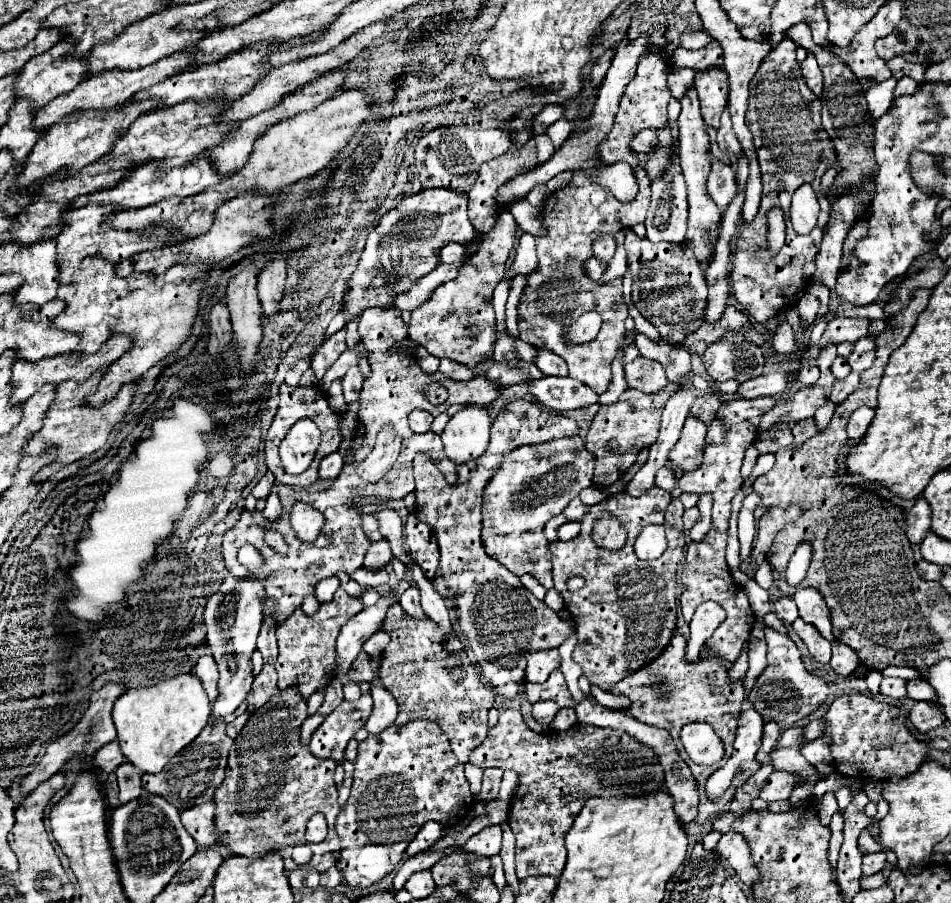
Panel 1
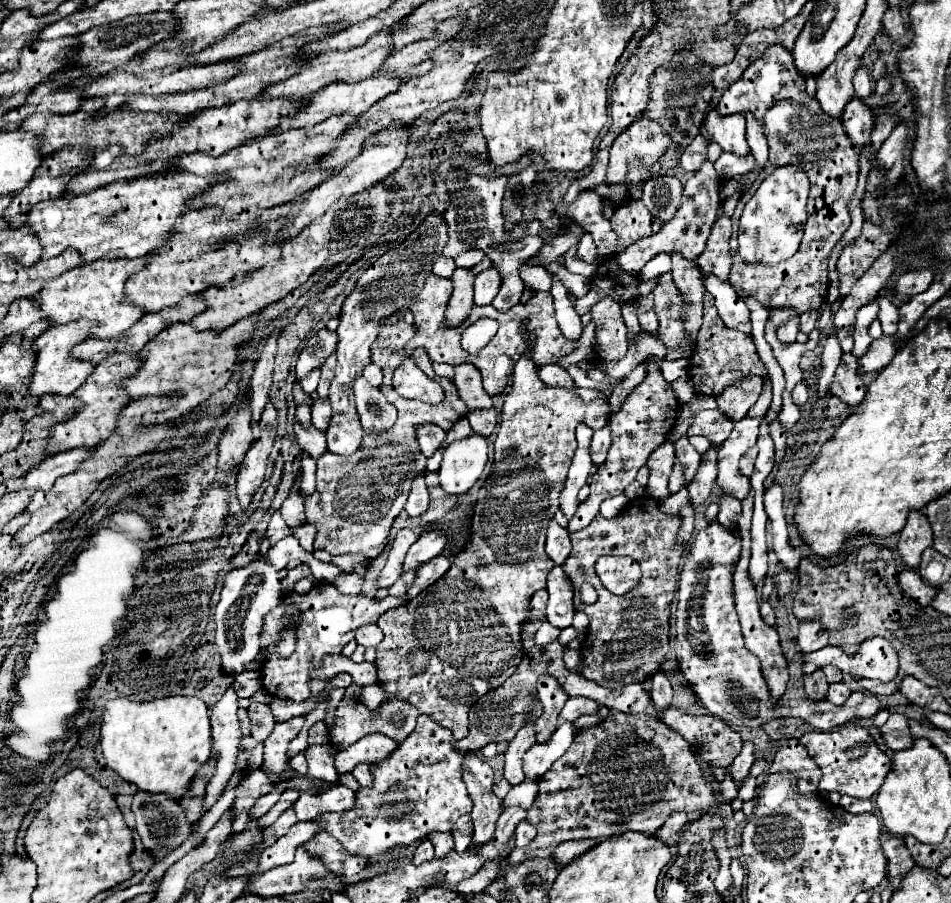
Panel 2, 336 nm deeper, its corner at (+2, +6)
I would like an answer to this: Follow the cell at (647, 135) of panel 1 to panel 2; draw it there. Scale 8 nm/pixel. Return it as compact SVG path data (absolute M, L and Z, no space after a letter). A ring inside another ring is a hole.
M699 134L681 154L679 166L687 172L697 170L697 166L701 166L701 162L707 158L707 138L703 134Z

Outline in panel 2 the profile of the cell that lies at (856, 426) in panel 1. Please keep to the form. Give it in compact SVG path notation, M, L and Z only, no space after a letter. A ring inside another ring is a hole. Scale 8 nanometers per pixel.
M853 354L841 356L841 364L831 384L831 394L839 396L849 406L849 410L857 410L861 406L865 398L865 386L861 374L857 374L857 358Z

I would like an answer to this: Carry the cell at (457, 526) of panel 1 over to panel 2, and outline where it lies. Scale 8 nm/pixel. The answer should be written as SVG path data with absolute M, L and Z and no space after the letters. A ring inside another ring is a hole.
M439 484L431 486L429 494L431 494L431 504L429 504L427 512L421 516L421 520L435 524L439 518L443 518L447 512L451 512L451 508L457 504L457 496L445 494L445 490L441 490Z

